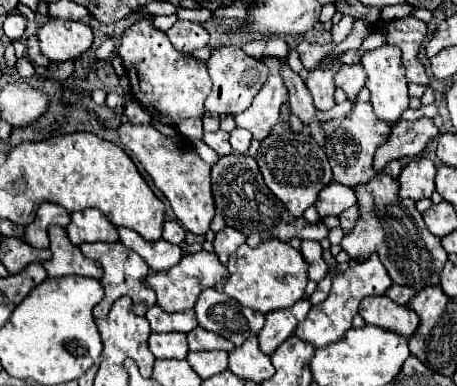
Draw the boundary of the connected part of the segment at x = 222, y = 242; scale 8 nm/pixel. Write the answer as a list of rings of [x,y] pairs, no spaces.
[[[223,228],[221,232],[215,234],[213,246],[215,246],[215,254],[219,256],[221,264],[227,264],[229,256],[245,242],[245,236],[241,232],[237,232],[235,228]]]

